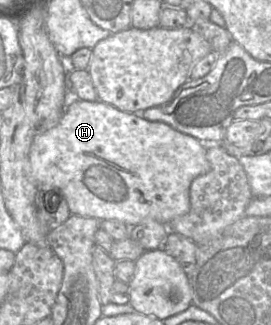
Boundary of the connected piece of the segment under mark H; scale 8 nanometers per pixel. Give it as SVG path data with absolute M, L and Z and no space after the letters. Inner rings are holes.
M69 100L67 107L56 126L37 134L32 141L29 151L30 176L38 186L58 188L66 198L70 213L81 217L103 220L117 220L134 227L148 220L155 220L168 226L175 218L187 214L190 210L190 185L192 181L210 170L206 156L207 145L198 139L181 133L164 122L146 120L142 115L123 112L102 101Z

